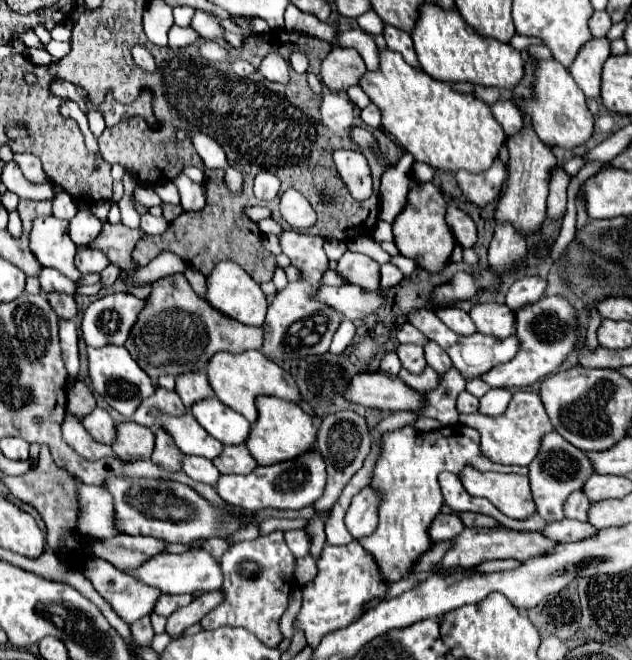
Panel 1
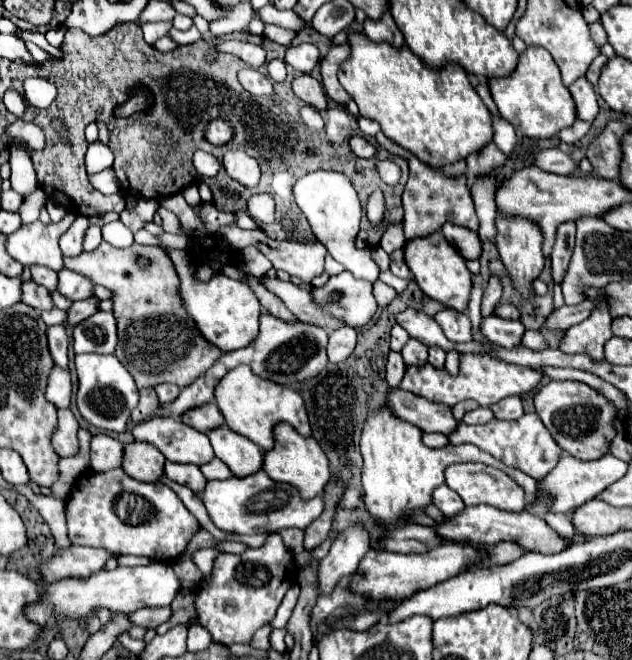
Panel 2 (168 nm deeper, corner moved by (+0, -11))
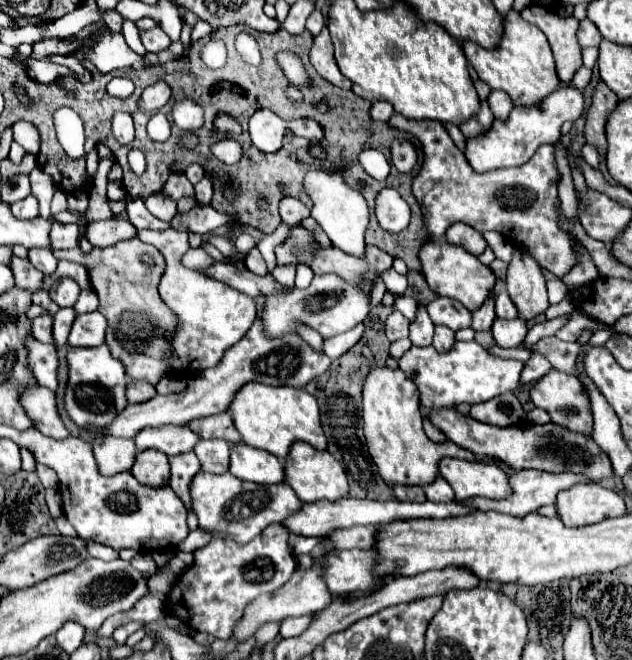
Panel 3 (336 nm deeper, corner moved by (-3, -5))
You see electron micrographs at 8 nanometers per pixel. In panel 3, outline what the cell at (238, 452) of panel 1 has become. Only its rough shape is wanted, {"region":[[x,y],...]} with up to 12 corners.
{"region":[[200,440],[194,448],[202,470],[224,474],[230,466],[228,442]]}

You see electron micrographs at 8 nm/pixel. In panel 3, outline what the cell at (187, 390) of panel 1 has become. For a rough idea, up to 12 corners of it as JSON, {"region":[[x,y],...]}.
{"region":[[230,412],[188,424],[198,436],[240,442]]}

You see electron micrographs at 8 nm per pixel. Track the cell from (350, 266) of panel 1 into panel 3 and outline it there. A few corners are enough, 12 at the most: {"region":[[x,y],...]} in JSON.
{"region":[[336,274],[266,298],[268,336],[304,322],[322,338],[352,330],[372,296]]}

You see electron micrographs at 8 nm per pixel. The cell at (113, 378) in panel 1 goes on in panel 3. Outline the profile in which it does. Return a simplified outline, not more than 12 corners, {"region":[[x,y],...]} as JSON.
{"region":[[106,344],[70,348],[66,410],[108,426],[128,376]]}

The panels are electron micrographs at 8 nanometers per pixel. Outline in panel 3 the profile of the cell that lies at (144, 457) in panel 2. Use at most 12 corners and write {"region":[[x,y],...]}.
{"region":[[158,450],[136,454],[132,474],[146,486],[166,486],[168,456]]}

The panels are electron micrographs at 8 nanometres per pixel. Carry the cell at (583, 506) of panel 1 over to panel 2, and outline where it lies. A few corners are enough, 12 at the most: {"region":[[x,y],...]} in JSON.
{"region":[[571,512],[545,514],[545,522],[563,536],[573,536]]}

